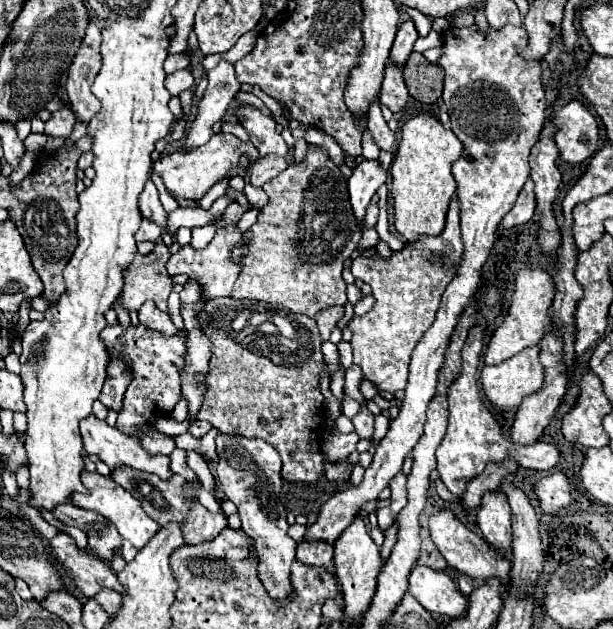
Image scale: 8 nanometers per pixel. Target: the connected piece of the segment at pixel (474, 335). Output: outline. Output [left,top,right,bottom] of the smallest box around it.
[437,324,559,496]

